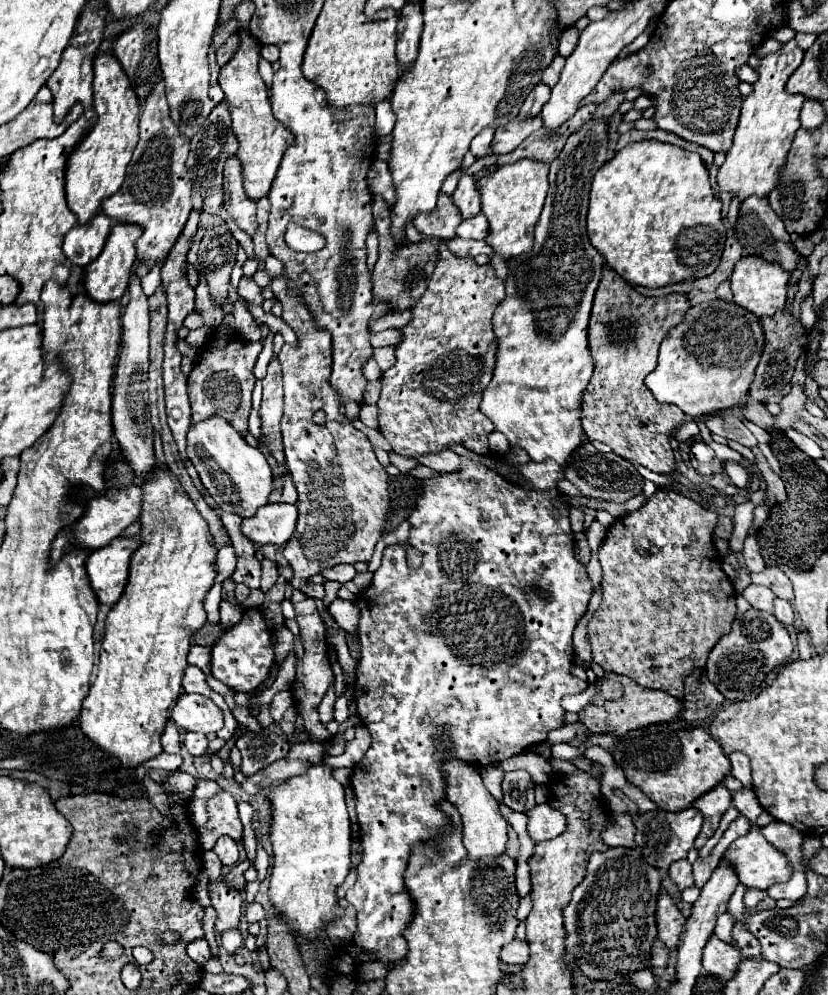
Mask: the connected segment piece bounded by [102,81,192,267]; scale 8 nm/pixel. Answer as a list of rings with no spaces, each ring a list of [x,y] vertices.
[[[160,81],[144,101],[140,115],[140,141],[128,163],[126,179],[118,193],[102,201],[102,211],[116,223],[136,223],[142,225],[144,233],[136,243],[138,261],[146,261],[150,267],[162,261],[174,241],[180,237],[186,219],[192,211],[186,157],[190,153],[190,139],[180,133],[180,129],[170,119],[168,101],[164,95],[164,83]]]

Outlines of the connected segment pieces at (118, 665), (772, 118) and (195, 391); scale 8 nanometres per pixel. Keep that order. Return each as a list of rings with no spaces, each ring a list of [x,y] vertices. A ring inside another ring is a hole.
[[[158,465],[152,475],[152,481],[148,479],[146,483],[142,483],[144,505],[140,515],[140,537],[144,539],[144,545],[134,551],[128,585],[118,603],[108,613],[98,677],[92,683],[80,711],[82,731],[100,749],[116,755],[122,765],[130,765],[132,769],[140,767],[146,759],[162,753],[160,737],[168,721],[170,707],[182,693],[182,675],[188,665],[186,655],[192,647],[192,635],[206,623],[204,597],[216,577],[216,549],[210,541],[206,521],[202,521],[200,513],[194,509],[194,503],[186,499],[182,485],[174,477],[174,473]]]
[[[794,39],[782,43],[776,53],[770,53],[760,59],[758,81],[752,85],[752,93],[744,97],[740,119],[734,131],[734,143],[726,153],[724,165],[718,169],[718,185],[734,193],[740,201],[750,195],[766,197],[770,189],[774,189],[780,169],[786,161],[786,153],[790,151],[794,133],[800,129],[800,109],[802,109],[802,95],[786,93],[786,81],[802,63],[804,51],[796,45]]]
[[[210,331],[208,339],[204,345],[206,347],[198,355],[198,363],[192,367],[188,375],[188,397],[192,405],[192,423],[204,421],[206,417],[224,417],[238,429],[238,433],[246,435],[248,431],[248,417],[252,409],[252,391],[256,377],[252,373],[252,367],[262,351],[262,343],[250,343],[244,337],[240,337],[236,331],[234,333],[216,333]]]

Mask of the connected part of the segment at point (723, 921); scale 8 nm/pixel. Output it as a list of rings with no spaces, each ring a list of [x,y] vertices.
[[[728,911],[722,913],[722,915],[718,915],[714,933],[716,933],[718,937],[722,937],[722,941],[730,941],[730,945],[734,945],[734,939],[732,939],[732,935],[730,935],[730,933],[732,933],[732,923],[730,923],[730,915],[728,915]]]

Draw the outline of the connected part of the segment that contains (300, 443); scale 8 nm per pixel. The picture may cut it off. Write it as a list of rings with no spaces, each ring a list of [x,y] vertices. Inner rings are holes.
[[[268,255],[264,265],[270,275],[276,275],[270,283],[270,289],[284,305],[282,319],[298,337],[296,345],[282,347],[278,359],[284,379],[284,451],[288,471],[298,491],[298,523],[282,555],[294,569],[294,589],[300,589],[310,575],[320,573],[324,567],[370,561],[390,509],[388,473],[378,463],[366,435],[354,429],[352,423],[338,411],[340,395],[330,385],[330,333],[314,325],[312,313],[302,301],[302,295],[294,293],[288,285],[282,261],[278,261],[274,255]],[[316,411],[326,413],[324,423],[312,421]]]

